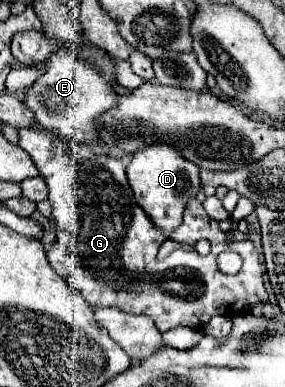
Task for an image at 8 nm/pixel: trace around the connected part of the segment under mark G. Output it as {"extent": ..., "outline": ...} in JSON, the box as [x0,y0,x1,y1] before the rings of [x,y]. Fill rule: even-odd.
{"extent":[19,129,267,333],"outline":[[[19,129],[19,147],[31,155],[31,159],[37,163],[39,175],[49,187],[49,203],[53,207],[53,221],[57,223],[57,239],[47,251],[49,265],[63,281],[67,281],[77,293],[81,293],[81,297],[91,307],[119,307],[125,313],[147,315],[153,319],[157,329],[165,333],[179,325],[201,329],[215,315],[237,315],[251,311],[257,303],[267,303],[261,261],[255,245],[249,239],[243,239],[239,243],[227,241],[227,235],[219,229],[219,223],[207,215],[199,199],[189,201],[181,227],[175,229],[171,237],[163,237],[153,221],[141,211],[141,207],[137,207],[125,177],[125,167],[119,159],[97,157],[89,147],[81,147],[81,151],[73,155],[69,147],[65,147],[65,143],[61,143],[59,139],[53,139],[45,131],[33,129]],[[167,239],[177,243],[177,247],[165,261],[157,261],[157,251]],[[199,239],[207,239],[211,243],[211,253],[205,257],[193,251]],[[227,249],[237,251],[243,257],[241,273],[233,277],[217,271],[217,255]],[[151,275],[157,275],[159,281],[151,283]]]}

